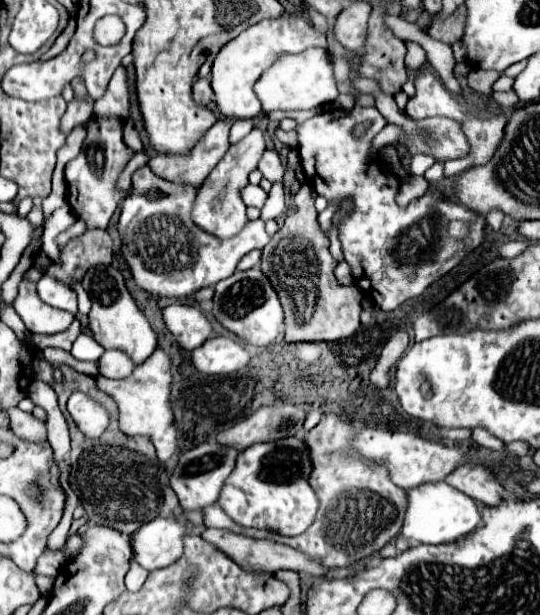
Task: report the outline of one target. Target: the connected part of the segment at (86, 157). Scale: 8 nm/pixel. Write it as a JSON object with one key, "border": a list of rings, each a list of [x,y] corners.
{"border":[[[90,117],[88,135],[82,145],[82,151],[76,159],[68,161],[64,169],[68,183],[68,203],[78,215],[78,219],[86,223],[86,231],[106,229],[118,203],[124,197],[128,197],[128,191],[120,191],[116,183],[118,183],[118,175],[124,171],[132,155],[134,151],[122,141],[122,127],[118,119]]]}

